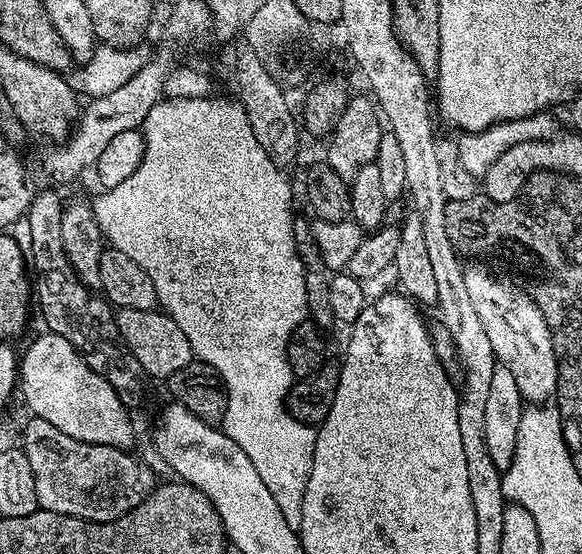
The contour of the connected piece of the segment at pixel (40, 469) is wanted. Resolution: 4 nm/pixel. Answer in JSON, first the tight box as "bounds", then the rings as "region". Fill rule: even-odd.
{"bounds":[20,417,154,523],"region":[[[37,417],[27,420],[22,427],[20,446],[32,467],[41,510],[109,523],[140,505],[154,490],[153,473],[136,456],[129,455],[129,450],[68,437],[68,433],[60,433],[60,429]]]}

